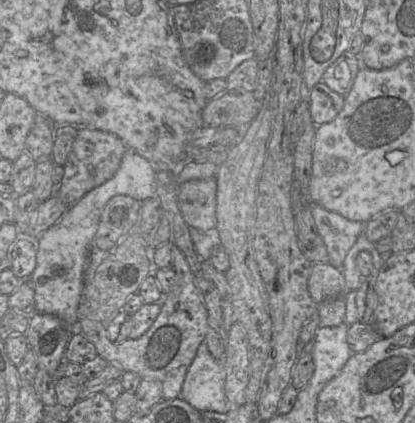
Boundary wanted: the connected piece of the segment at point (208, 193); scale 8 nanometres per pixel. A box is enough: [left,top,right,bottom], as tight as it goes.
[178,179,217,232]

